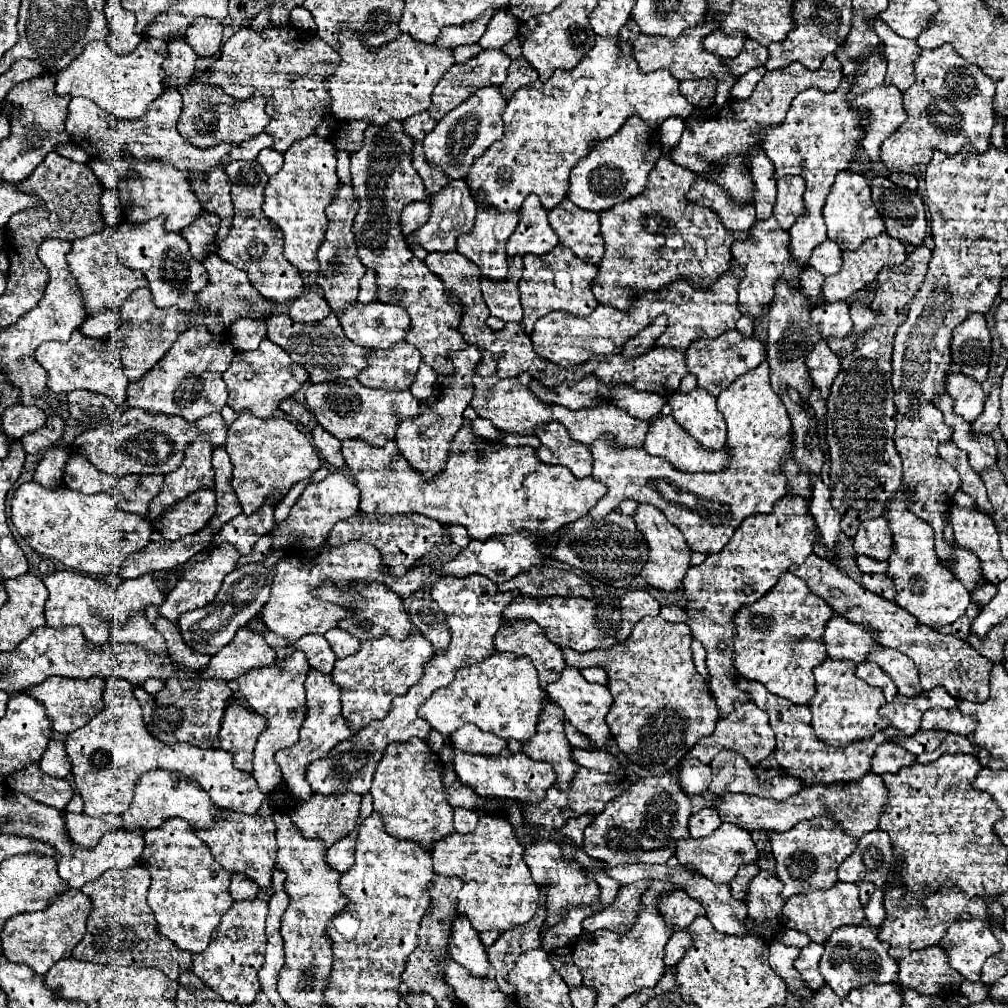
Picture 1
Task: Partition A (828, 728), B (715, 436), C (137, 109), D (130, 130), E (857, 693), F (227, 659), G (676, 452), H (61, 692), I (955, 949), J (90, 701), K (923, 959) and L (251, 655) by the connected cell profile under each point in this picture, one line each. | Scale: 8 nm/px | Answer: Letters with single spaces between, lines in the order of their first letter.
A E
B
C
D
F L
G
H J
I
K

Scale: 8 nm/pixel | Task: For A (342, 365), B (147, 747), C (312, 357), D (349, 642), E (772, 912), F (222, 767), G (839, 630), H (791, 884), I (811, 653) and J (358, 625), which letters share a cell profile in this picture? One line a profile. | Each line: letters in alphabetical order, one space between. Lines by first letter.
A C
B F
D
E
G
H
I
J

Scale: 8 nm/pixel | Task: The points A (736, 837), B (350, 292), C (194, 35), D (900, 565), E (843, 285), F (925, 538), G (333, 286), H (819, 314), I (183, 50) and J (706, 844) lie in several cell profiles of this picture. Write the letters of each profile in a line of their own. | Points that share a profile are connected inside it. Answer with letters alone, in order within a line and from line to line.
A J
B G
C
D F
E
H
I

